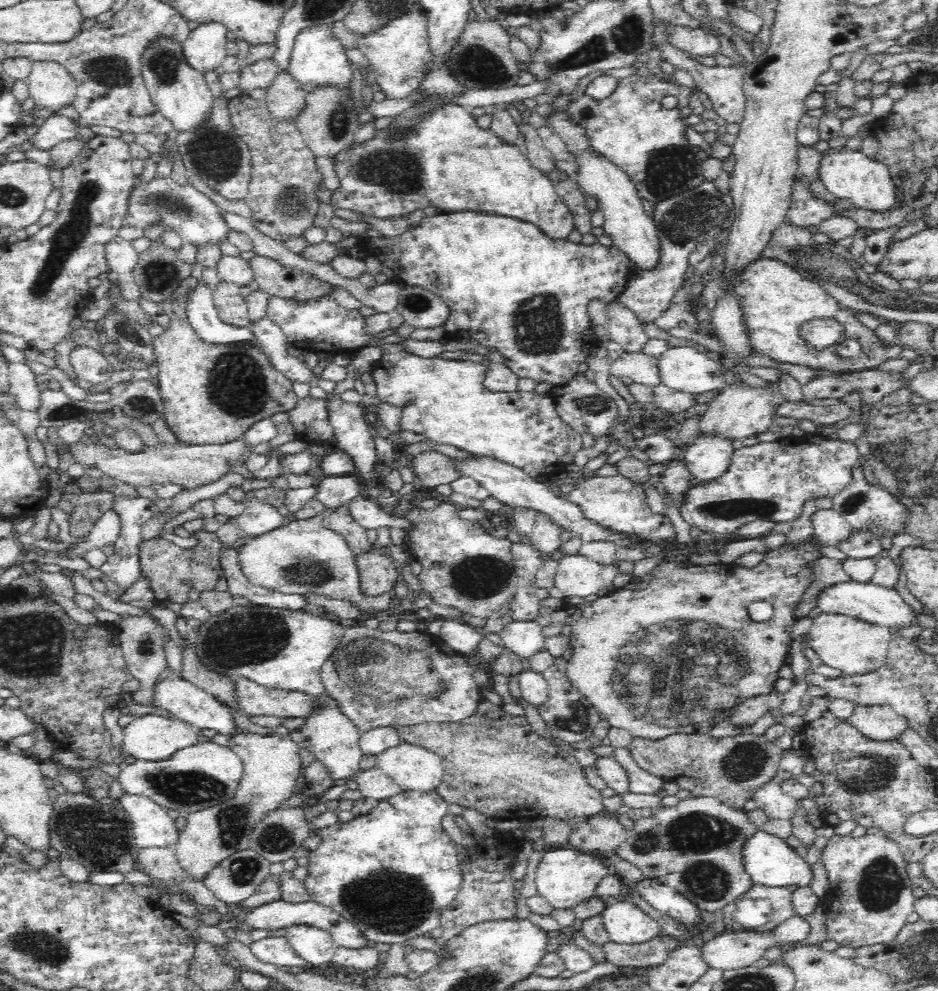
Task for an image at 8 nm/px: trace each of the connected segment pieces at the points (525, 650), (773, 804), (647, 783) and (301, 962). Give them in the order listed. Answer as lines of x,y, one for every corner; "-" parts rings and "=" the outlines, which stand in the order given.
512,621
500,632
504,649
522,658
533,657
545,648
546,636
536,621
=
772,780
761,784
752,795
752,800
757,802
768,817
780,820
792,820
797,807
797,800
788,796
782,787
=
628,747
616,748
612,756
616,761
622,763
622,766
626,769
630,779
630,791
638,794
654,795
662,792
663,780
638,766
=
285,936
266,937
253,941
249,946
254,956
262,962
295,971
307,968
307,962
301,956
298,956
298,953
289,945

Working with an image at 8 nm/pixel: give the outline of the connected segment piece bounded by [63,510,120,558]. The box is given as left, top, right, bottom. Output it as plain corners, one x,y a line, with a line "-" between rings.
108,510
106,514
102,514
102,518
96,521
96,524
92,527
90,535
87,540
74,544
72,548
66,550
64,558
77,558
82,557
93,549
102,550
106,546
112,546
115,544
116,539
120,534
120,523
117,514
114,514
111,510

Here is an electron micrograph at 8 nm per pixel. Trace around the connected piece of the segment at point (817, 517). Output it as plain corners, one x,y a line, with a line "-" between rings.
818,510
812,516
813,535
818,537
822,546
838,546
853,536
854,528
848,522
846,516
837,510

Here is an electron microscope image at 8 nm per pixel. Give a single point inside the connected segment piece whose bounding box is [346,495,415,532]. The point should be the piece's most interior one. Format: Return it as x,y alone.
366,511

